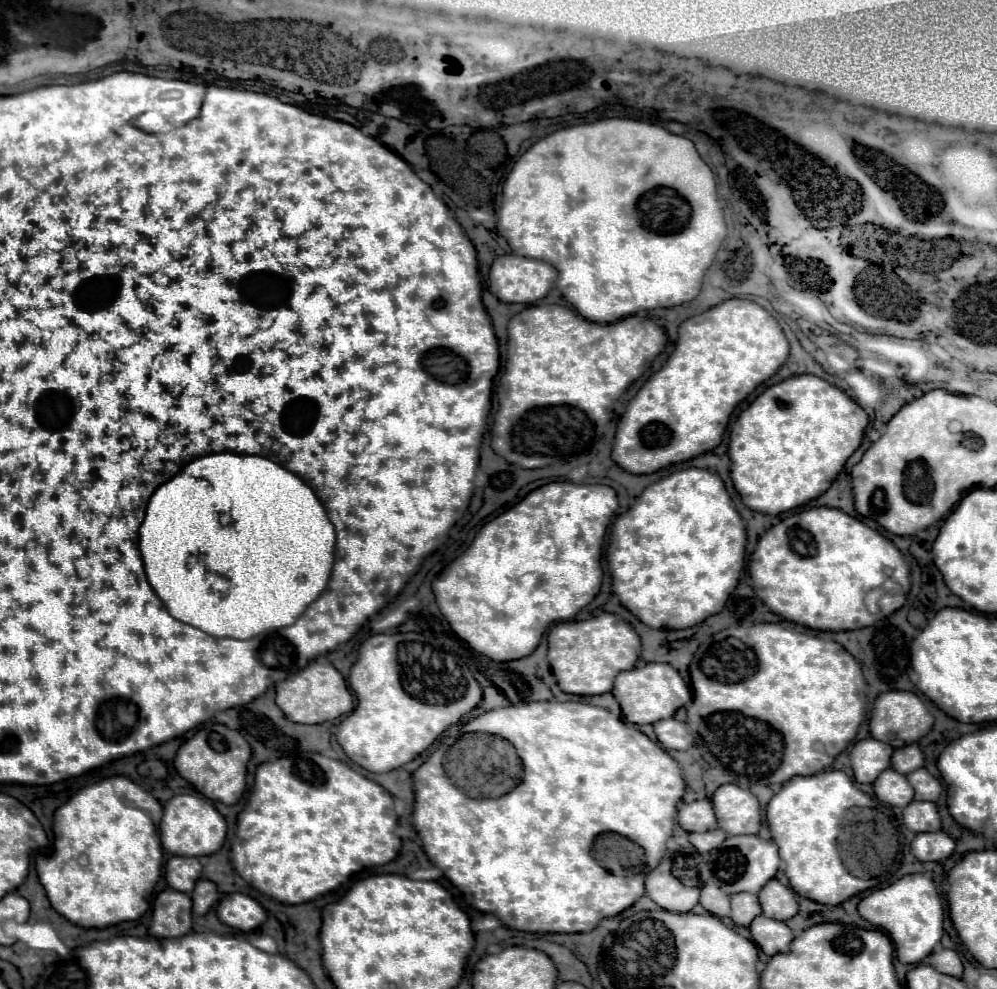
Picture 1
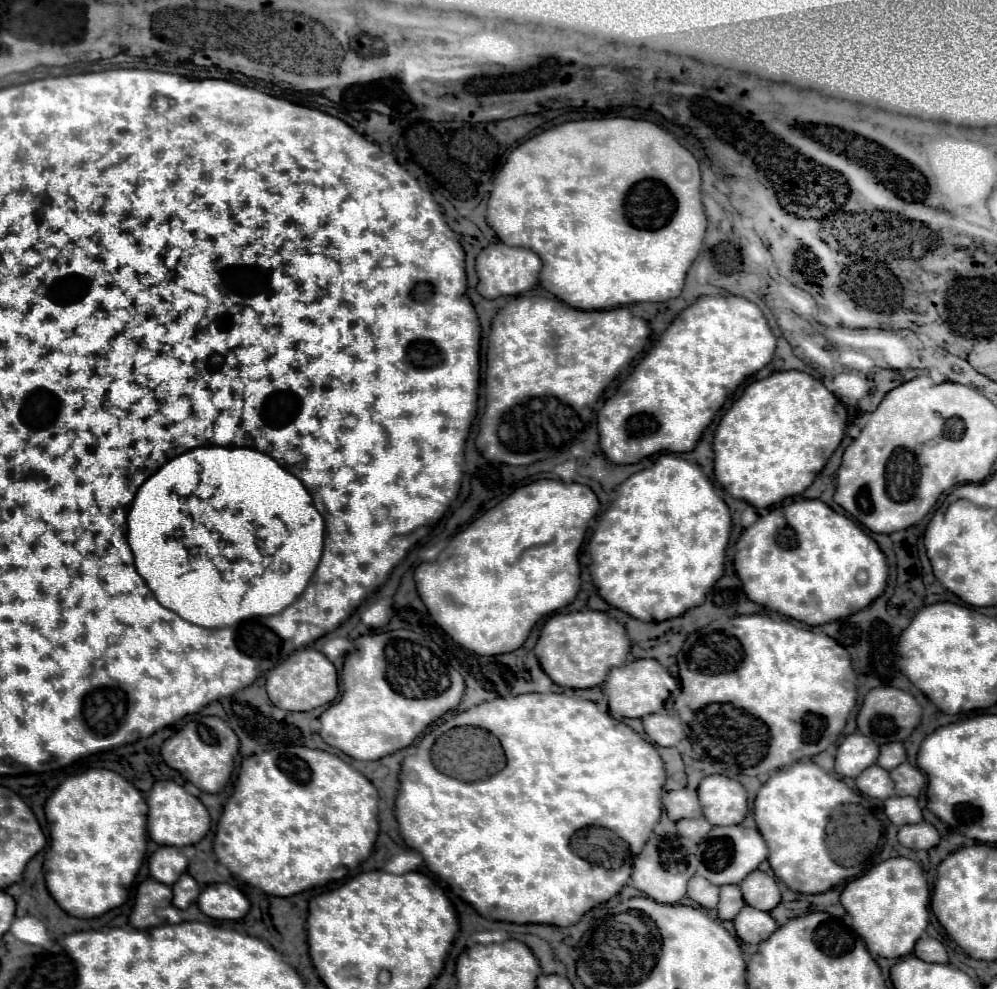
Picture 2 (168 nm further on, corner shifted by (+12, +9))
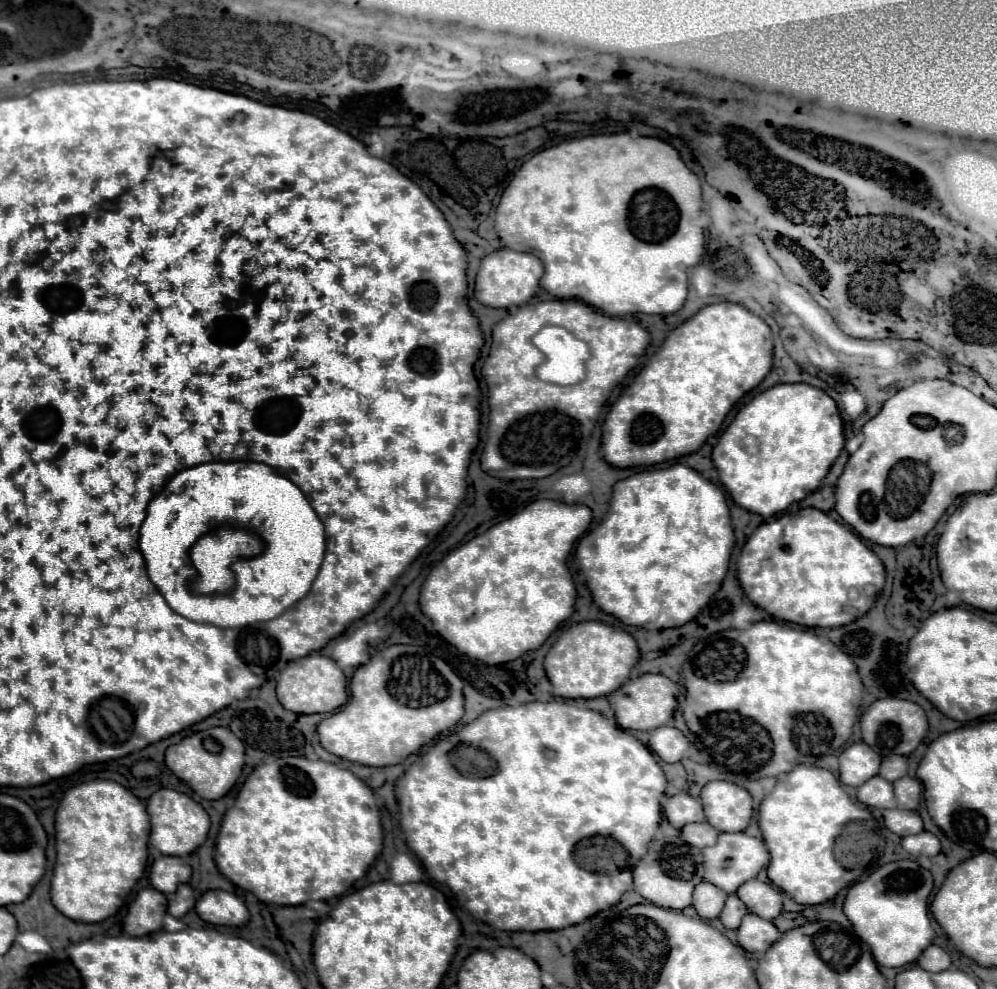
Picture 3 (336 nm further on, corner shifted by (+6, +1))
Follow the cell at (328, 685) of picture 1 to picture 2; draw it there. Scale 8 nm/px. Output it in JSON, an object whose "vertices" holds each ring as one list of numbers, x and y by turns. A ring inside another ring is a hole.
{"vertices":[[301,648,295,654,291,654,283,664,269,670,267,694,277,708,287,712,305,712,305,710,331,704,339,694,337,670,321,652,313,648]]}

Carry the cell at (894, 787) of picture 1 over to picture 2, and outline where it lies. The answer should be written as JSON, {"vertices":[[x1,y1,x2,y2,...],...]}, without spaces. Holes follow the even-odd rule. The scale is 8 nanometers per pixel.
{"vertices":[[877,764,863,770,855,782,857,782,857,788,871,798,885,800,895,794,895,782,891,780,889,772]]}

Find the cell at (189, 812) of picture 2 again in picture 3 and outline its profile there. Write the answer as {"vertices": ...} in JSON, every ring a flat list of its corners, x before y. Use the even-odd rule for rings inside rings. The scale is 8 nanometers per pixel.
{"vertices":[[161,788,155,794,149,796,147,800,147,814,151,818,151,836,149,836,149,846,165,856,185,856,195,852,207,838,209,832,209,816,197,804,193,798,187,794]]}

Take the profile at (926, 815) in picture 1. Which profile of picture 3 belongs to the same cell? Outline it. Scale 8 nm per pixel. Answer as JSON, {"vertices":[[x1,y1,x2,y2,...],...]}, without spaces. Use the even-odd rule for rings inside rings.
{"vertices":[[883,810,883,820,887,830,897,836,909,836,923,832,923,822,917,812,909,810]]}

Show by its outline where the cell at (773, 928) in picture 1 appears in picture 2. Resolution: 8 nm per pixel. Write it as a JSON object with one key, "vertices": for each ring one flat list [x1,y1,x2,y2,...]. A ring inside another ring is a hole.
{"vertices":[[743,906,743,910,733,920,733,924,737,936,747,944,759,944,765,938,769,938,773,930,779,928,769,912,753,910,751,906]]}

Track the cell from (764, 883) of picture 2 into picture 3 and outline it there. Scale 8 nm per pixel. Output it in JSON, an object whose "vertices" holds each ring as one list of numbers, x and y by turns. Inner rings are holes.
{"vertices":[[757,878,741,884,737,888,737,896,747,906,749,912,765,920,773,920,781,914,781,892]]}

